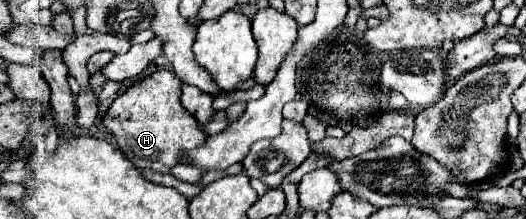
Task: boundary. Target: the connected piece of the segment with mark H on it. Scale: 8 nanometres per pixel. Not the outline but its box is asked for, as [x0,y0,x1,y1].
[103,70,205,174]

